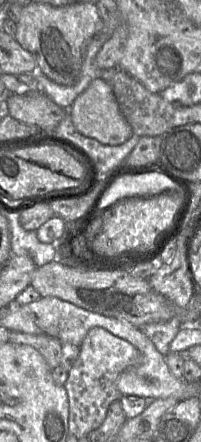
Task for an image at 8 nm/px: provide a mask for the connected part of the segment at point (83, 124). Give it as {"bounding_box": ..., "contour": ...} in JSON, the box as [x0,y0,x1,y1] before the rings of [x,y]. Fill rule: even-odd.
{"bounding_box":[70,78,133,145],"contour":[[[102,78],[94,79],[75,99],[70,108],[70,115],[78,132],[105,145],[121,145],[133,134],[131,126],[119,108],[112,87]]]}

